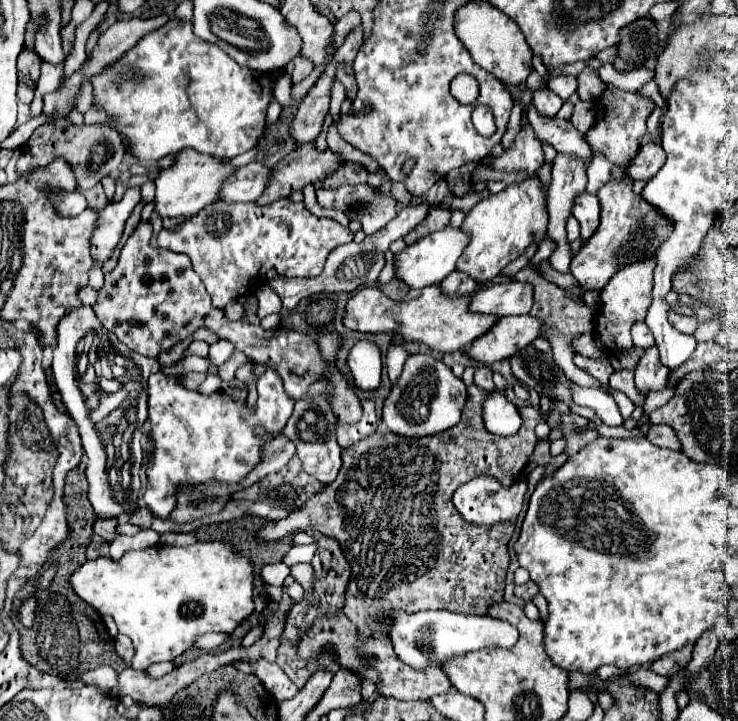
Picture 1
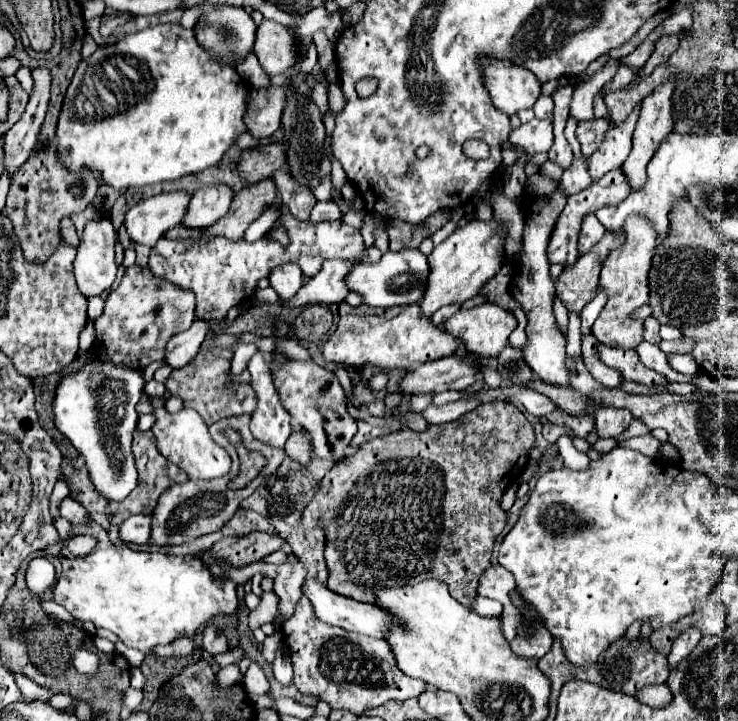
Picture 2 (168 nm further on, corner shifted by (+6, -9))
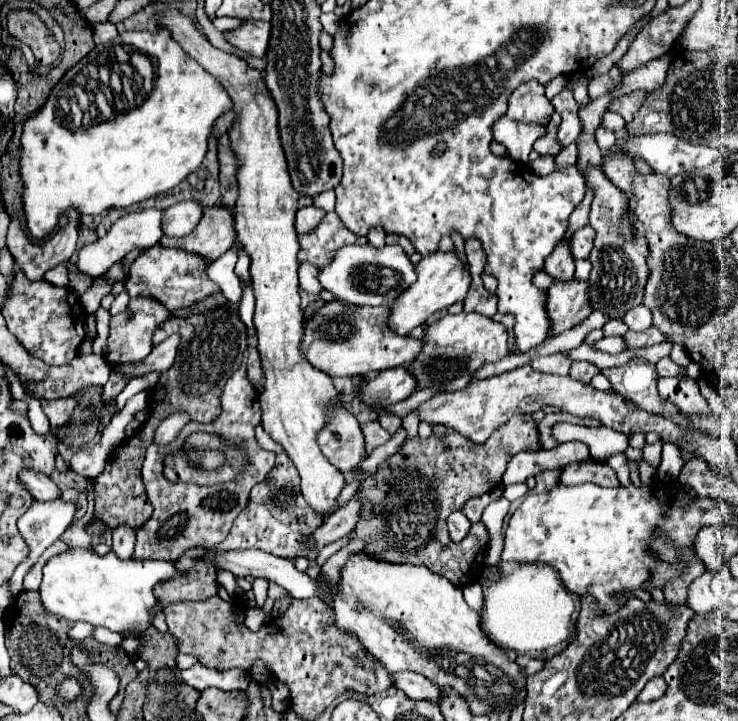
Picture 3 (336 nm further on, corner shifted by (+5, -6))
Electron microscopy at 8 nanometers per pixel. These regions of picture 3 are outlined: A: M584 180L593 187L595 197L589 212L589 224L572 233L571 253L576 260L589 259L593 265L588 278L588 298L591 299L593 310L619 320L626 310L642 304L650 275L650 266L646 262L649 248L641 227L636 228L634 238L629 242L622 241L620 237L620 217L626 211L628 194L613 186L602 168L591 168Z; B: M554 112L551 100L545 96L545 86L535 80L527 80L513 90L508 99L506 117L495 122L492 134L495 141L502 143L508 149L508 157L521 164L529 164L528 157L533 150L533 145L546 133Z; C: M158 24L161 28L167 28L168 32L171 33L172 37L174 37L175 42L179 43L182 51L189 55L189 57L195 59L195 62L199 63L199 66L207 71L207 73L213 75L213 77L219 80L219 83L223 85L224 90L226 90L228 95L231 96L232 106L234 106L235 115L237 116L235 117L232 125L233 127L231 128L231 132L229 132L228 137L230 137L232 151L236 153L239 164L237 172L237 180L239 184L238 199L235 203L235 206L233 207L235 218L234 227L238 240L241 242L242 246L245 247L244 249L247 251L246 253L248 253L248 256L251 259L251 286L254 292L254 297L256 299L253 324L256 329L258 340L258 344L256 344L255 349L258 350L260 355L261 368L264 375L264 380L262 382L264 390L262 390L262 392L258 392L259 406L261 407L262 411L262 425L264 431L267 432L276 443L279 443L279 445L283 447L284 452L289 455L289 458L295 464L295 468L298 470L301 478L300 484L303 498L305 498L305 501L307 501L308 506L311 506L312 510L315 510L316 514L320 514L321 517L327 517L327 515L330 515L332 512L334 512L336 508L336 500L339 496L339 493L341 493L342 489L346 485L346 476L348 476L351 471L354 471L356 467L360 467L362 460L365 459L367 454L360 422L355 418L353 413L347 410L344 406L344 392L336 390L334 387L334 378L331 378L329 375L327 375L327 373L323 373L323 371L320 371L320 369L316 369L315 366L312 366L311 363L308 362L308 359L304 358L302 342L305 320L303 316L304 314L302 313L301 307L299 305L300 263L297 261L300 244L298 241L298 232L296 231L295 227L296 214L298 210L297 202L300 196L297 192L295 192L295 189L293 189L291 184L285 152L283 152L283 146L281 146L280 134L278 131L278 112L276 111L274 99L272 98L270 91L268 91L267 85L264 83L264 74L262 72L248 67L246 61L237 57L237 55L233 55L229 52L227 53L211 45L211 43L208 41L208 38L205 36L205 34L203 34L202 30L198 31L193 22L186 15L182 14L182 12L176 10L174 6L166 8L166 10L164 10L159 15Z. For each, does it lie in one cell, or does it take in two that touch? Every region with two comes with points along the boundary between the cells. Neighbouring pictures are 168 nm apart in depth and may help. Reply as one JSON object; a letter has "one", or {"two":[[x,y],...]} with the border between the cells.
{"A":{"two":[[587,224],[595,232],[588,258]]},"B":{"two":[[506,117],[516,121],[534,122],[545,126]]},"C":{"two":[[339,391],[325,408],[325,424],[317,432],[317,444],[322,454],[345,476]]}}

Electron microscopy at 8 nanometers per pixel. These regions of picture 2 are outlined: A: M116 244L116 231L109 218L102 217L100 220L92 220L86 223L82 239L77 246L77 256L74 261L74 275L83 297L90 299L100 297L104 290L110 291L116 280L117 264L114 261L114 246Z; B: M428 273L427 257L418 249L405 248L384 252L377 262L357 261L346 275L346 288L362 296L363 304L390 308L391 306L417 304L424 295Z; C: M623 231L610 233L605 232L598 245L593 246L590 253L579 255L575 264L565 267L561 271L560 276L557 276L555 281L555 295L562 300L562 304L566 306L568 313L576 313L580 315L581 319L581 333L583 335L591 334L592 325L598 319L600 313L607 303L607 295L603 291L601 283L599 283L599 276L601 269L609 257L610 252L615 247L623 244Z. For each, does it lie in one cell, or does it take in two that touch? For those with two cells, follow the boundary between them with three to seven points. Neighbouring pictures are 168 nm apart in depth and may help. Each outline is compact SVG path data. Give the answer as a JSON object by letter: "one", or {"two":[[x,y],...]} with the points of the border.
{"A":"one","B":"one","C":{"two":[[599,283],[596,286],[593,297],[581,310],[580,315]]}}

